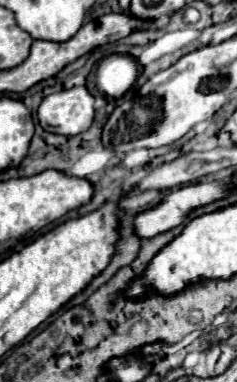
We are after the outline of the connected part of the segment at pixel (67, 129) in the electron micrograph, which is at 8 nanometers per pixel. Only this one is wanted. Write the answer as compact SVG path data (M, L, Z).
M72 87L44 97L38 107L42 129L58 135L78 135L94 121L94 97L86 87Z

